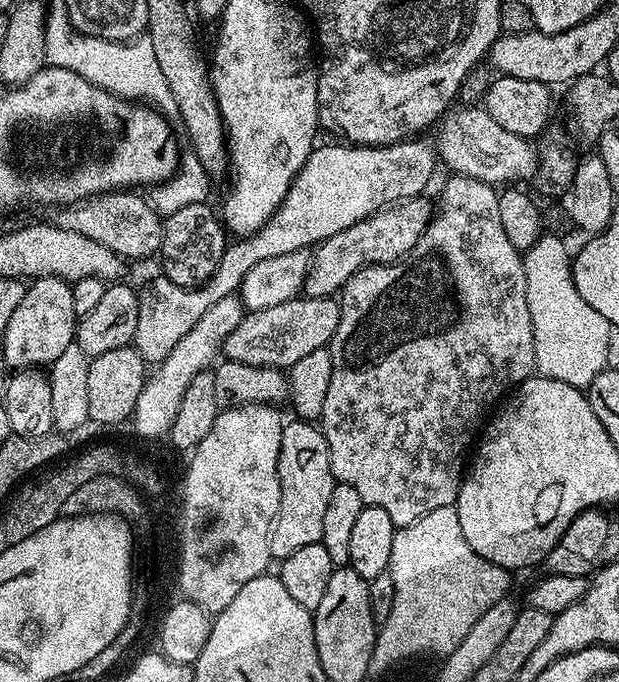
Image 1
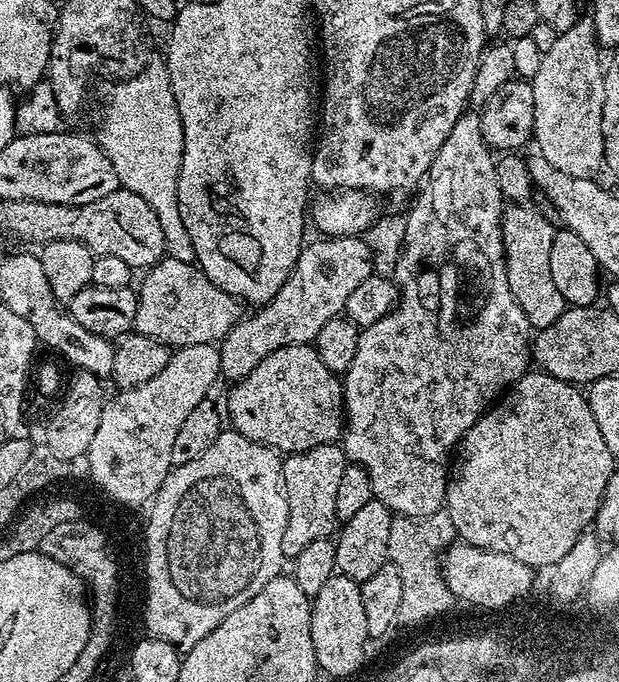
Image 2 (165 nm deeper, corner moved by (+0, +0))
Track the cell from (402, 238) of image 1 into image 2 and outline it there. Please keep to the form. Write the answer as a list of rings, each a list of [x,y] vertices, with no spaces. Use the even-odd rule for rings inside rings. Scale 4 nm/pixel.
[[[337,236],[318,238],[320,240],[312,243],[305,243],[300,250],[300,258],[296,263],[291,275],[284,284],[282,290],[278,292],[270,303],[257,307],[253,316],[245,315],[235,326],[228,331],[228,335],[222,340],[220,349],[220,370],[223,379],[228,382],[241,380],[266,354],[278,350],[287,344],[312,344],[315,341],[318,330],[330,322],[330,318],[341,315],[346,306],[346,298],[361,282],[366,282],[374,274],[372,259],[374,253],[370,245],[363,237],[357,236]]]

